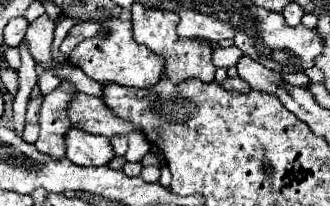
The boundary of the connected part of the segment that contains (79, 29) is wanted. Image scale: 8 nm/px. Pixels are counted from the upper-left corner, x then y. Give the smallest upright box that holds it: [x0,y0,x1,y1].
[59,21,101,57]

